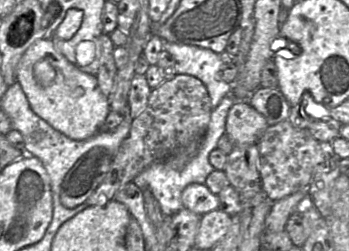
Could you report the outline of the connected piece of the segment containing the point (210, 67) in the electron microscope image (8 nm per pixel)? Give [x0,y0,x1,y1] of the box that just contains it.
[163,40,233,109]

